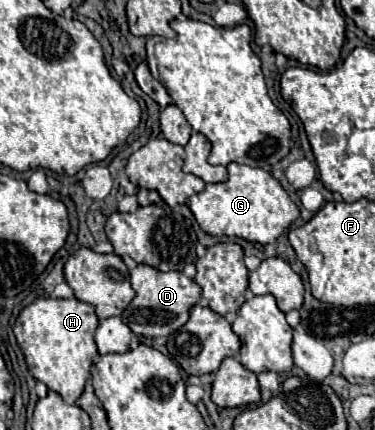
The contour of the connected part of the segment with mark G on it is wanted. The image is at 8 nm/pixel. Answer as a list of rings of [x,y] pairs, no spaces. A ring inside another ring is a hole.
[[[227,164],[229,178],[219,184],[207,184],[203,192],[189,198],[189,208],[199,226],[211,236],[237,236],[249,242],[275,242],[299,216],[297,204],[281,188],[281,184],[263,168]]]

